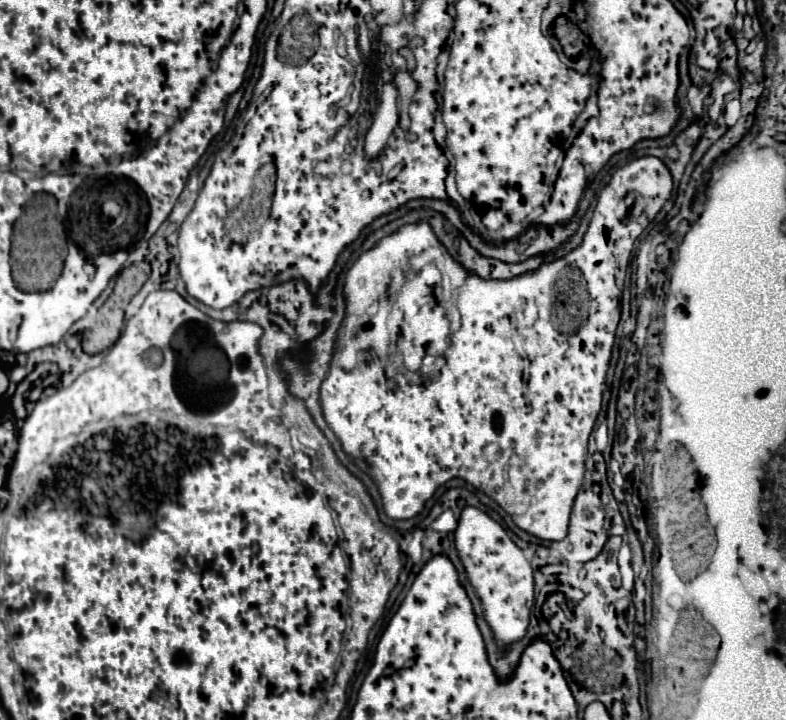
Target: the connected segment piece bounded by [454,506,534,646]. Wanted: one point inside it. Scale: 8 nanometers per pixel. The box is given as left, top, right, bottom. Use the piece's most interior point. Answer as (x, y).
(495, 566)

